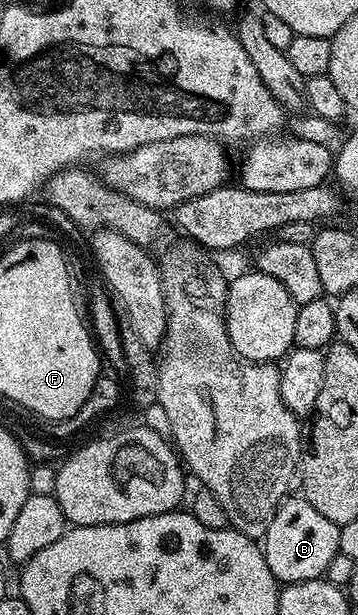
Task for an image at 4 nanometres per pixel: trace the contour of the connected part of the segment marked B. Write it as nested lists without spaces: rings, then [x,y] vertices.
[[[293,496],[280,505],[270,528],[264,533],[264,559],[280,584],[324,578],[330,568],[330,560],[340,553],[339,535],[340,527],[326,520],[318,508],[310,505],[303,496]]]

